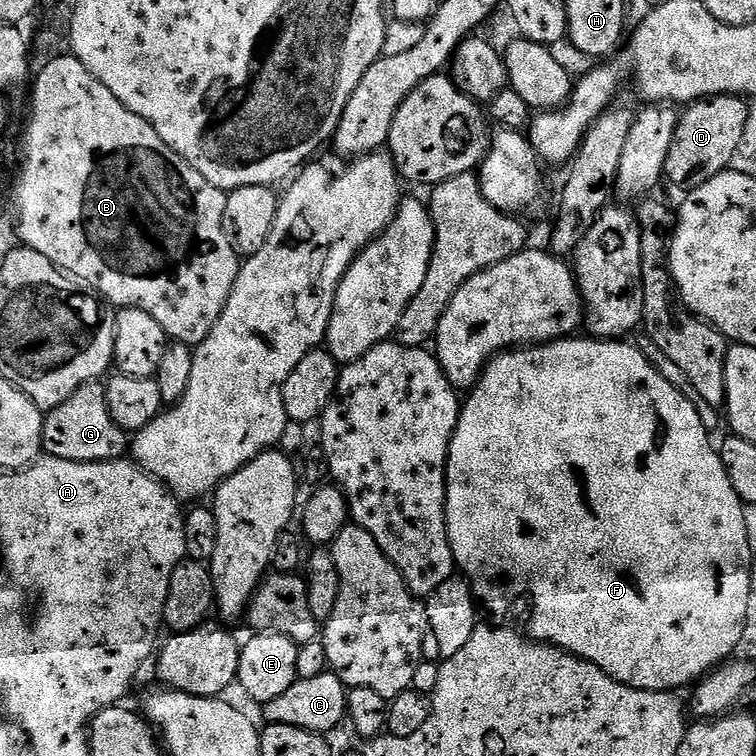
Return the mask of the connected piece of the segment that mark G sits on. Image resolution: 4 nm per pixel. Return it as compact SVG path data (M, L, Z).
M100 382L84 384L44 417L43 451L63 460L94 462L115 460L125 455L130 444L129 433L123 432L114 422L108 409L108 394Z

